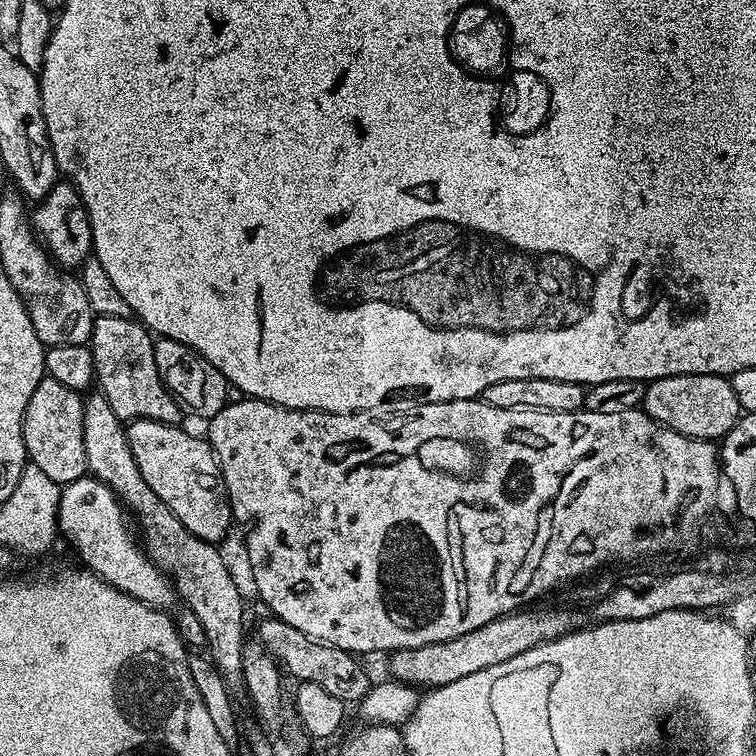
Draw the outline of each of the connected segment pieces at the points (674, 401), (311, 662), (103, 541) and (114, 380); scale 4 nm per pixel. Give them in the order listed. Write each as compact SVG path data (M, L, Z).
M686 374L685 376L667 376L661 380L651 381L644 389L644 403L642 411L654 422L666 426L683 436L689 436L695 440L719 441L719 436L724 436L742 417L742 409L734 394L734 386L731 379L726 376L714 374Z
M267 618L260 624L258 639L260 645L275 657L277 664L285 673L293 676L293 681L309 680L318 682L322 690L327 690L329 694L334 694L334 698L345 702L359 702L368 692L370 679L368 672L359 664L357 657L353 653L342 650L338 646L323 644L321 640L310 638L302 634L302 630L294 630L286 622L275 618Z
M85 474L82 478L63 485L60 490L58 522L59 535L63 539L65 536L72 543L73 550L80 555L79 563L89 572L95 572L107 584L130 594L143 604L161 610L171 609L174 584L138 543L130 527L126 509L112 493L110 486L91 474Z
M97 315L92 322L90 341L96 363L95 383L110 402L114 414L118 414L122 421L157 420L163 424L180 424L182 408L162 382L158 366L154 366L153 343L149 329L139 320L126 316Z

